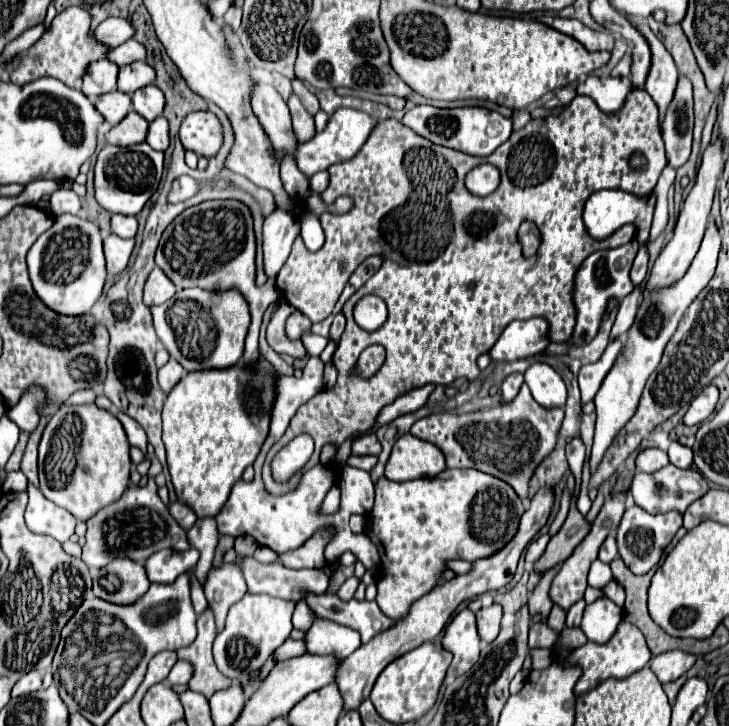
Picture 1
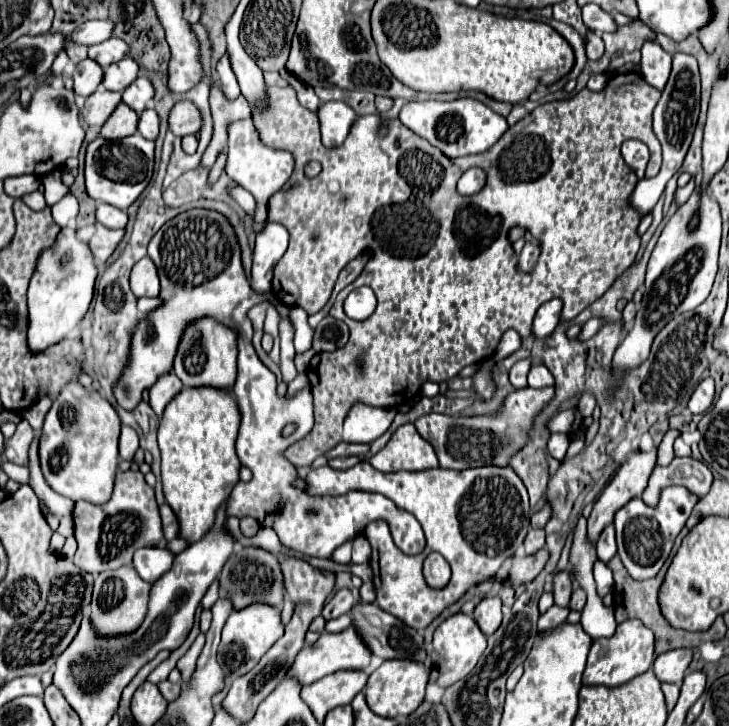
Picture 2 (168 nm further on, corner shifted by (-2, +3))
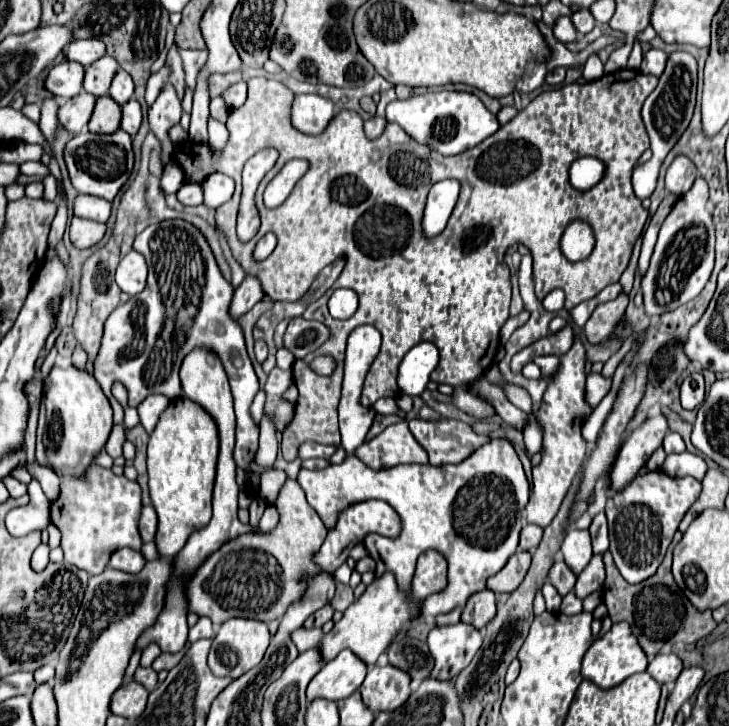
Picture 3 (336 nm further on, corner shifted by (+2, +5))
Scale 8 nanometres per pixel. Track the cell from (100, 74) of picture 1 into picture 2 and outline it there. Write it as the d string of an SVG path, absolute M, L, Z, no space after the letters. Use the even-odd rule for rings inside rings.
M85 59L81 63L77 63L75 71L73 71L73 91L79 97L89 97L103 79L103 69L93 61L93 59Z

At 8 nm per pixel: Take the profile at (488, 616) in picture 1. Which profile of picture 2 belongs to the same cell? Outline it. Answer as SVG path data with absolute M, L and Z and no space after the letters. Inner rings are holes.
M487 595L473 611L473 619L485 635L495 633L501 625L501 599L497 595Z

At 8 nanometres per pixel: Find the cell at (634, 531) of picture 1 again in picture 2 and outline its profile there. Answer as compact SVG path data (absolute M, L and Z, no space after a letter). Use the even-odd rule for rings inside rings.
M673 485L663 489L663 493L659 495L659 505L655 507L649 507L643 503L641 497L635 497L615 513L613 525L617 531L617 555L621 557L625 569L635 581L645 581L659 573L671 553L675 537L683 529L697 501L699 497L695 493L683 489L681 485Z

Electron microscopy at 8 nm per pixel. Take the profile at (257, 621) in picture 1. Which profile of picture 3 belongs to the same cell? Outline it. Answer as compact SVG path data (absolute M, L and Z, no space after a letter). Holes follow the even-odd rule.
M233 617L233 619L225 621L217 631L217 635L213 639L211 653L209 653L211 671L221 677L231 677L231 679L241 677L243 673L247 673L251 667L255 667L263 659L269 639L271 639L269 627L263 621L241 619L241 617Z

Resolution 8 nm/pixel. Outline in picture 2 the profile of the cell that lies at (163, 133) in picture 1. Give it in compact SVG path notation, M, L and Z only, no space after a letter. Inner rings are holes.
M147 107L143 115L139 115L139 123L137 123L137 131L145 137L145 139L155 139L159 133L159 117L155 113L153 107Z

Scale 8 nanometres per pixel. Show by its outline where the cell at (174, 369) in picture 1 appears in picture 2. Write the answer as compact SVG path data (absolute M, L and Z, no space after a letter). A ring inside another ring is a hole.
M167 373L163 377L159 377L159 381L149 389L149 405L155 411L157 417L163 415L167 403L183 389L183 383L179 381L179 377L175 377L175 373Z

